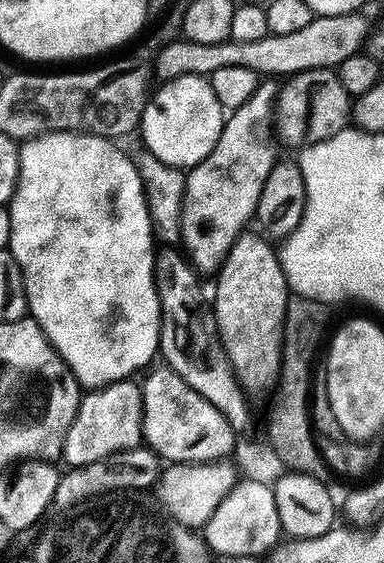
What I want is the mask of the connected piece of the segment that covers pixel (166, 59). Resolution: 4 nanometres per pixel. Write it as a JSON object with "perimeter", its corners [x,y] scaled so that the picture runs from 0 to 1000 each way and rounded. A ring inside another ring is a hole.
{"perimeter":[[[828,30],[779,59],[742,64],[701,60],[677,73],[615,75],[589,71],[563,80],[521,80],[487,69],[461,69],[404,96],[401,133],[409,146],[440,146],[479,133],[544,135],[563,123],[586,115],[620,115],[628,121],[656,123],[677,137],[724,137],[714,133],[768,133],[784,126],[870,119],[891,110],[893,99],[878,91],[833,91],[844,76],[844,64],[854,59],[839,44],[839,32]]]}

